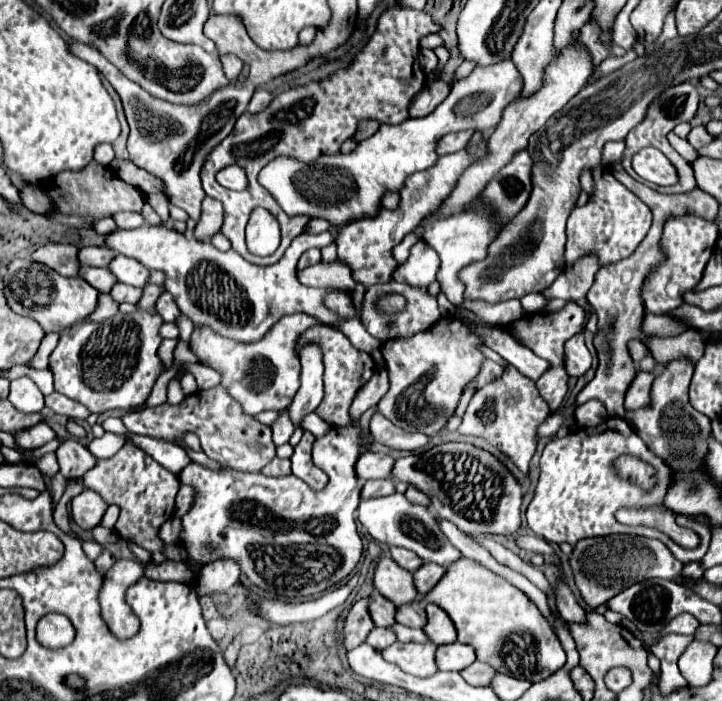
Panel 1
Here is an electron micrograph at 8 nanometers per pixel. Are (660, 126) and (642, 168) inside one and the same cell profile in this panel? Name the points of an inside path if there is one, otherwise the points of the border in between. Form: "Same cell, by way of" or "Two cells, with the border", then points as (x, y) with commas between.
Two cells, with the border (633, 173), (632, 158), (640, 150), (644, 148), (661, 150), (663, 155), (670, 159), (675, 166), (678, 183), (671, 186), (651, 185)

